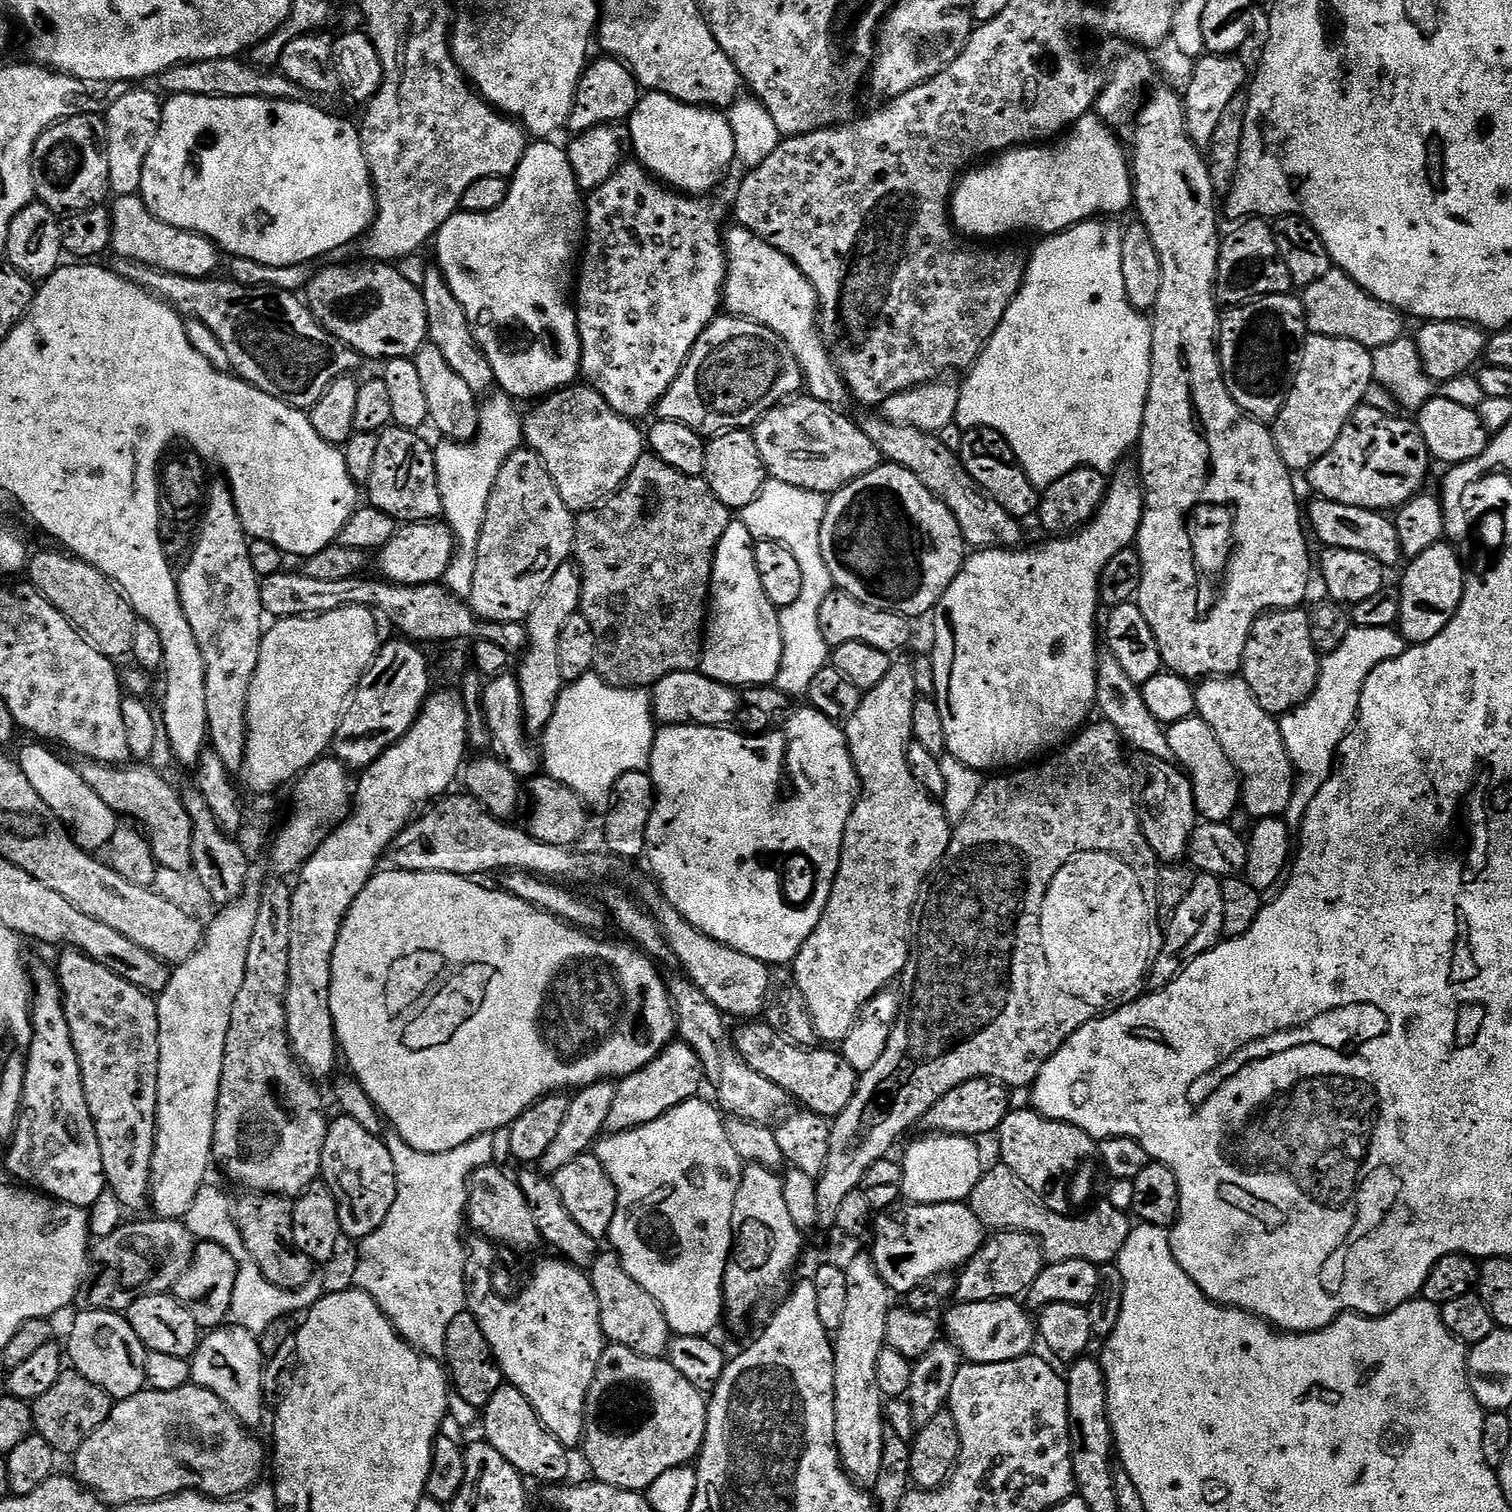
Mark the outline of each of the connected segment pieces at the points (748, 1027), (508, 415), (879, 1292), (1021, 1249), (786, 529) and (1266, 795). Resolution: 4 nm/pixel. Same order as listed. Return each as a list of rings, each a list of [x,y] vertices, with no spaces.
[[[766,1022],[741,1024],[744,1025],[734,1032],[734,1043],[740,1057],[751,1068],[758,1070],[762,1078],[770,1078],[774,1086],[788,1093],[795,1103],[797,1100],[800,1103],[797,1105],[825,1118],[840,1116],[842,1110],[850,1106],[850,1098],[854,1098],[861,1073],[850,1066],[840,1050],[833,1050],[828,1046],[803,1048],[801,1044],[790,1042],[782,1034],[778,1034],[778,1030],[774,1030]]]
[[[496,394],[488,399],[492,398],[493,400],[488,400],[486,402],[483,401],[480,409],[480,429],[476,432],[475,440],[471,442],[440,442],[440,445],[437,443],[434,448],[436,454],[436,469],[438,470],[438,490],[442,494],[442,506],[444,507],[442,516],[448,527],[452,529],[452,534],[458,549],[455,555],[453,555],[452,564],[448,567],[448,573],[444,575],[443,583],[455,594],[455,596],[461,598],[468,598],[472,595],[472,587],[474,586],[474,566],[476,565],[476,551],[478,550],[478,538],[482,534],[482,522],[486,518],[486,502],[490,498],[490,490],[494,490],[494,482],[498,478],[498,470],[502,470],[502,466],[506,462],[506,458],[510,458],[510,454],[514,454],[517,448],[524,444],[524,421],[522,419],[522,412],[519,412],[519,410],[515,408],[517,405],[514,403],[513,397],[507,394]]]
[[[871,1255],[856,1256],[844,1268],[846,1274],[847,1301],[846,1315],[842,1317],[842,1326],[834,1334],[834,1398],[836,1399],[836,1448],[844,1470],[853,1480],[864,1486],[876,1483],[878,1470],[882,1467],[882,1442],[886,1431],[886,1408],[882,1403],[878,1386],[878,1354],[882,1354],[886,1338],[886,1318],[894,1307],[894,1293],[886,1286],[876,1269]]]
[[[998,1232],[989,1235],[974,1258],[964,1265],[956,1281],[955,1299],[961,1304],[983,1300],[1020,1298],[1038,1278],[1046,1261],[1040,1241],[1025,1232]]]
[[[769,479],[758,498],[754,498],[754,502],[742,510],[744,525],[746,530],[750,530],[753,541],[773,540],[785,545],[801,567],[802,589],[798,601],[779,609],[783,650],[782,666],[776,675],[775,687],[789,698],[803,697],[808,693],[810,682],[814,682],[818,670],[825,668],[830,660],[830,649],[818,621],[822,603],[836,588],[821,552],[821,523],[825,520],[827,501],[823,493]]]
[[[1236,674],[1201,679],[1196,688],[1196,712],[1200,719],[1207,722],[1210,730],[1214,730],[1222,750],[1226,750],[1226,758],[1230,758],[1230,762],[1236,767],[1236,773],[1240,775],[1243,811],[1248,811],[1257,821],[1268,817],[1283,817],[1290,806],[1296,774],[1280,733],[1277,717],[1262,710],[1248,683]]]

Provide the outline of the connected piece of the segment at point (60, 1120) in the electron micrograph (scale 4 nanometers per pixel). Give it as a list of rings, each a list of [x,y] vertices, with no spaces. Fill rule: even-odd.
[[[51,967],[49,968],[32,968],[30,979],[34,989],[32,994],[32,1039],[26,1048],[26,1090],[24,1091],[24,1111],[18,1118],[18,1126],[14,1138],[7,1145],[8,1148],[8,1172],[21,1185],[31,1186],[33,1189],[39,1190],[46,1196],[52,1197],[54,1200],[60,1200],[64,1204],[69,1204],[75,1208],[85,1210],[91,1209],[94,1202],[98,1202],[98,1198],[106,1191],[106,1181],[104,1179],[104,1171],[102,1170],[102,1150],[98,1150],[98,1134],[94,1130],[94,1118],[90,1114],[90,1106],[86,1106],[86,1094],[82,1086],[82,1074],[78,1066],[78,1054],[74,1050],[74,1042],[70,1038],[70,1026],[66,1022],[66,1014],[64,1013],[64,993],[60,991],[60,978],[56,975]]]

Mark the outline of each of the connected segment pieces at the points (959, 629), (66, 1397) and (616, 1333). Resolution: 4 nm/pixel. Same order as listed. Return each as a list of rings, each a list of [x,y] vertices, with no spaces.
[[[1120,466],[1115,469],[1108,485],[1108,493],[1104,495],[1104,501],[1101,502],[1096,517],[1085,524],[1083,528],[1078,529],[1077,532],[1048,538],[1045,544],[1040,544],[1037,548],[1017,546],[1013,549],[981,548],[973,551],[965,559],[964,565],[960,567],[960,573],[956,575],[954,582],[950,582],[946,594],[942,594],[942,598],[931,613],[932,632],[936,635],[936,641],[933,642],[932,649],[930,649],[932,665],[934,666],[934,686],[936,687],[934,699],[942,714],[942,726],[946,729],[947,755],[966,762],[966,766],[977,768],[981,774],[992,774],[997,770],[1016,770],[1045,754],[1051,753],[1057,746],[1063,745],[1073,734],[1079,733],[1089,719],[1087,716],[1094,712],[1096,670],[1098,667],[1096,611],[1101,611],[1102,608],[1100,576],[1103,575],[1106,564],[1114,558],[1114,554],[1135,545],[1136,535],[1140,529],[1142,514],[1144,513],[1145,490],[1139,471],[1135,467],[1124,467]]]
[[[65,1370],[61,1372],[58,1382],[54,1382],[54,1386],[42,1394],[42,1398],[31,1401],[35,1435],[46,1438],[46,1442],[50,1442],[58,1454],[75,1454],[82,1442],[86,1442],[86,1438],[90,1438],[90,1434],[94,1434],[94,1430],[98,1430],[98,1426],[110,1418],[113,1403],[106,1390],[94,1386],[90,1378],[82,1378],[82,1374],[75,1370]]]
[[[614,1250],[601,1251],[590,1269],[592,1285],[598,1294],[598,1310],[600,1325],[604,1331],[605,1341],[626,1346],[626,1350],[634,1350],[634,1354],[659,1360],[667,1357],[674,1334],[666,1322],[666,1314],[662,1314],[662,1306],[626,1274],[620,1256]]]

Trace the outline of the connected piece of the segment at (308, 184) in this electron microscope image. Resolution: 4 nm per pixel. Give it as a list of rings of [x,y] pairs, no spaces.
[[[173,95],[168,101],[163,105],[164,113],[160,119],[158,134],[154,138],[154,146],[150,146],[150,154],[146,154],[142,186],[138,193],[149,210],[158,218],[162,218],[162,222],[178,226],[187,232],[209,236],[216,243],[216,247],[225,253],[233,252],[244,260],[253,260],[254,263],[265,264],[268,268],[292,268],[295,264],[316,260],[327,252],[336,252],[339,248],[346,247],[351,240],[359,241],[367,233],[376,218],[376,193],[372,174],[368,170],[368,159],[360,141],[360,130],[355,123],[351,124],[340,116],[331,116],[312,104],[306,104],[303,99]]]

